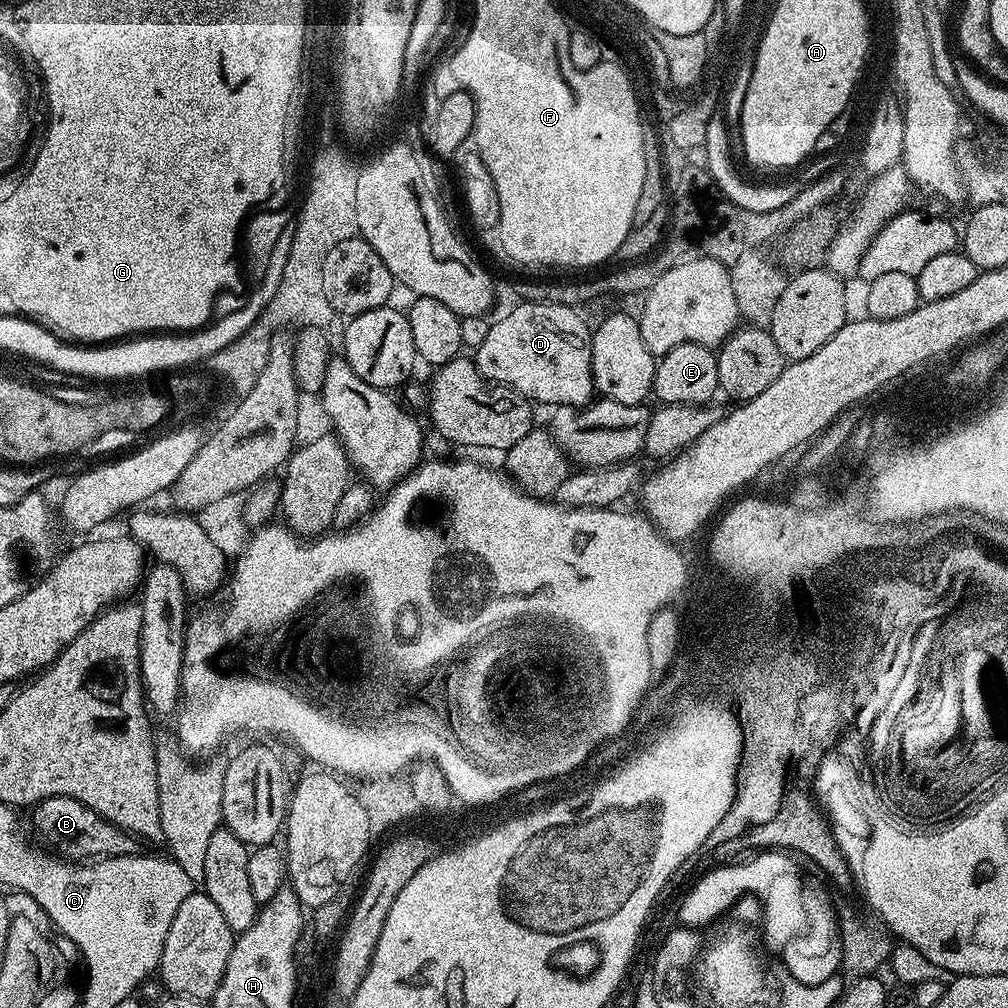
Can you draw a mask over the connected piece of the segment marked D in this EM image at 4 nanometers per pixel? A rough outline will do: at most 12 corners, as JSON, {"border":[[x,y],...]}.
{"border":[[517,303],[474,349],[487,380],[583,408],[590,324],[570,304]]}

